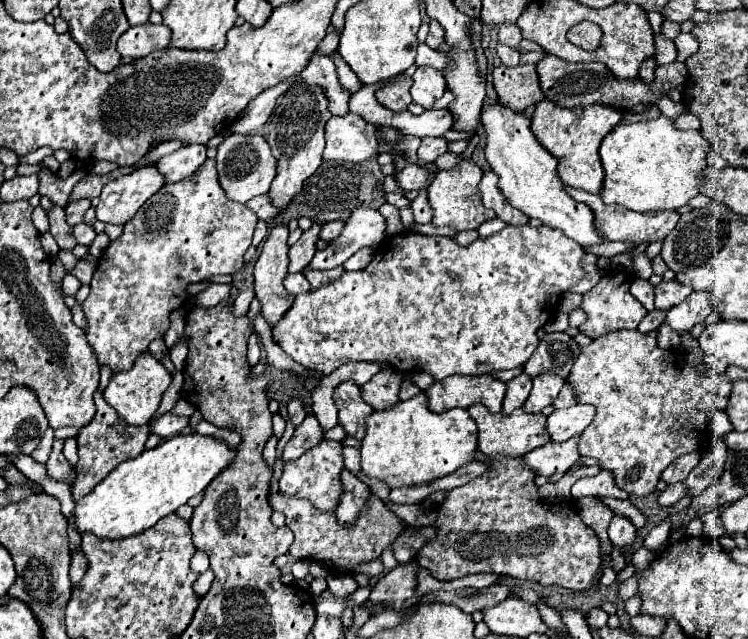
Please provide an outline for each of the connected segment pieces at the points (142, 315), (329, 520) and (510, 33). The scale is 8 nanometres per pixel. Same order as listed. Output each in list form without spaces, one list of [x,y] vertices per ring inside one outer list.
[[[208,158],[192,176],[174,184],[166,184],[160,188],[160,192],[148,198],[138,214],[124,226],[122,236],[110,242],[108,250],[98,260],[98,270],[92,278],[92,292],[82,304],[88,320],[86,336],[98,354],[100,364],[110,364],[112,372],[128,370],[136,356],[148,350],[148,344],[158,334],[168,330],[170,312],[188,302],[188,284],[208,280],[216,274],[238,272],[244,264],[242,256],[250,248],[256,222],[258,216],[254,216],[254,212],[250,212],[244,204],[226,198],[222,186],[218,184],[216,160],[212,158]]]
[[[282,492],[270,494],[268,498],[270,508],[280,510],[286,514],[286,526],[294,532],[294,542],[290,546],[290,556],[296,560],[314,560],[324,564],[330,574],[334,576],[346,576],[354,574],[354,570],[360,564],[366,564],[370,560],[380,558],[382,550],[400,534],[404,528],[404,522],[390,512],[384,502],[378,496],[370,496],[364,510],[358,512],[358,518],[354,524],[338,524],[338,518],[334,512],[320,512],[310,504],[310,500],[300,500],[300,498],[288,498]]]
[[[514,22],[500,24],[500,28],[498,28],[498,42],[506,44],[506,46],[512,46],[512,48],[518,48],[520,40],[522,40],[520,28]]]

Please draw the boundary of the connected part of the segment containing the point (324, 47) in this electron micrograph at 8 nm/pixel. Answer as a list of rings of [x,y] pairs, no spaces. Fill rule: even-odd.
[[[333,30],[324,37],[315,52],[318,52],[322,55],[330,55],[332,52],[338,49],[339,39],[340,34],[336,32],[336,30]]]

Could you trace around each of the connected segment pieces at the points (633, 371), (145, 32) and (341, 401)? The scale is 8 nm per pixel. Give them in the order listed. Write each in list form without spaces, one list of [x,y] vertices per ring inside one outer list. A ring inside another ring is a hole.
[[[614,330],[608,332],[608,336],[592,340],[588,346],[580,348],[566,384],[572,386],[578,404],[596,406],[592,424],[580,434],[578,440],[580,456],[596,458],[602,470],[614,474],[618,488],[638,496],[652,494],[664,468],[668,468],[668,464],[672,464],[678,456],[700,450],[704,436],[710,432],[712,412],[726,410],[732,390],[732,380],[726,374],[716,374],[710,368],[700,372],[698,366],[686,362],[684,354],[662,350],[658,346],[658,330],[648,334],[638,330]]]
[[[142,24],[128,28],[118,38],[118,52],[120,56],[130,58],[144,58],[156,50],[164,50],[170,42],[170,28],[164,24]]]
[[[342,382],[334,388],[332,400],[338,408],[338,422],[346,434],[362,440],[366,432],[364,416],[370,414],[372,408],[362,400],[360,388],[354,382]]]

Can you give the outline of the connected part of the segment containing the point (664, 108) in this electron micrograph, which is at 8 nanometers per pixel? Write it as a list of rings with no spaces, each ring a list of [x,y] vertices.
[[[664,94],[657,102],[657,106],[659,107],[660,112],[662,112],[662,116],[666,116],[666,118],[670,118],[670,120],[676,120],[680,114],[684,114],[684,112],[686,112],[685,105],[682,107],[681,102],[674,102]]]

